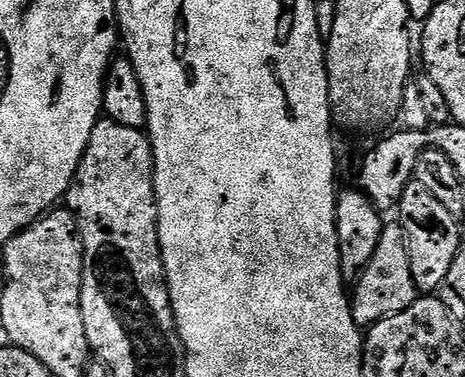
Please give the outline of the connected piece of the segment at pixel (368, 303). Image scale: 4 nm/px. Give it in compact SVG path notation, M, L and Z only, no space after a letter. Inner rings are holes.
M398 223L385 224L382 235L378 239L378 251L374 251L374 259L366 263L360 276L355 278L350 289L352 314L354 323L361 327L377 325L390 315L398 315L415 303L418 290L414 283L414 275L410 275L410 255L406 247L404 229Z

